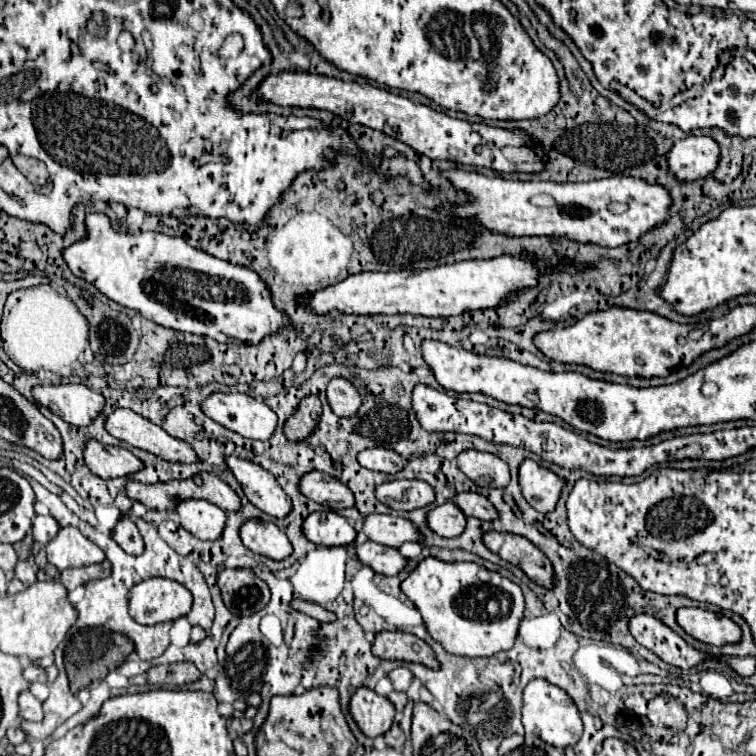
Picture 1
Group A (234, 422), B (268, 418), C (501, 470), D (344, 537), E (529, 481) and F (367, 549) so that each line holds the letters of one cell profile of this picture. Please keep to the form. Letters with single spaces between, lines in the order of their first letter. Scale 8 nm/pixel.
A B
C
D
E
F

